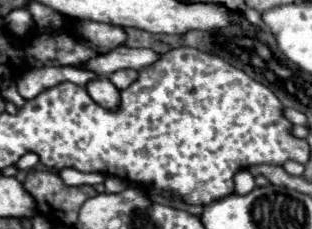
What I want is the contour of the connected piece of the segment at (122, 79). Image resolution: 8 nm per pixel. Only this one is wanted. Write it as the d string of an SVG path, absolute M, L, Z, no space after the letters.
M117 70L109 76L109 80L119 90L125 90L125 88L129 88L129 84L133 84L133 80L137 80L137 70Z

